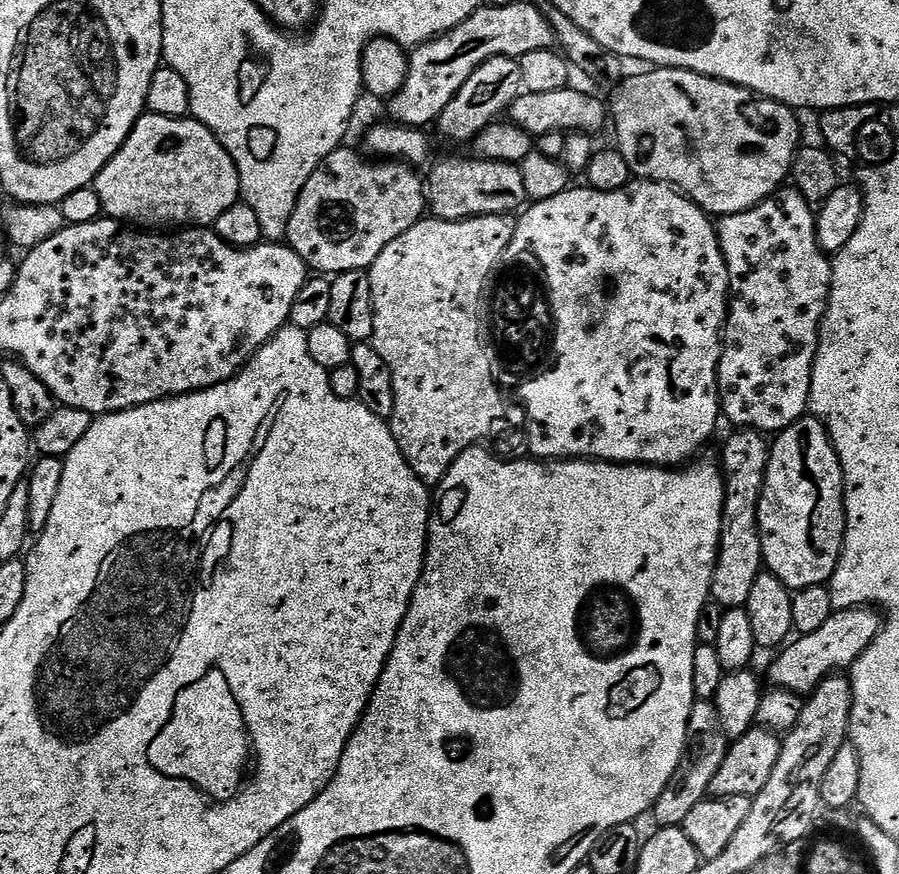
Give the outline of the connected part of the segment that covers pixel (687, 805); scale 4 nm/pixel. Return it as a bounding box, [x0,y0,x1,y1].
[652,700,730,828]

